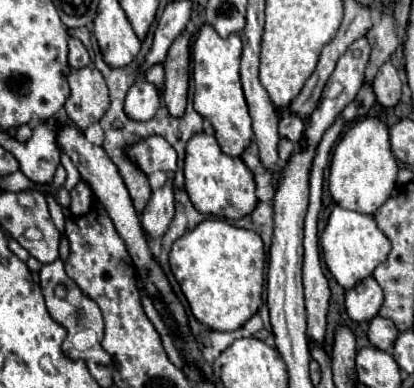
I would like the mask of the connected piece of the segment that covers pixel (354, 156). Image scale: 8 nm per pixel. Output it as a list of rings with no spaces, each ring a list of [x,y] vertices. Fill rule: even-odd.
[[[362,119],[354,123],[338,141],[328,177],[328,191],[332,199],[344,209],[374,215],[378,207],[390,197],[398,175],[396,159],[390,151],[388,127],[378,119]]]

